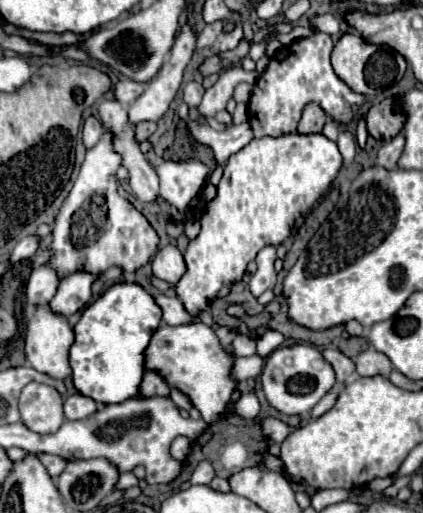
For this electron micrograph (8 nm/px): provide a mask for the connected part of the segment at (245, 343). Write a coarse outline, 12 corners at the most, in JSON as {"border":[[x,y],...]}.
{"border":[[238,334],[232,342],[236,356],[252,356],[256,340]]}

